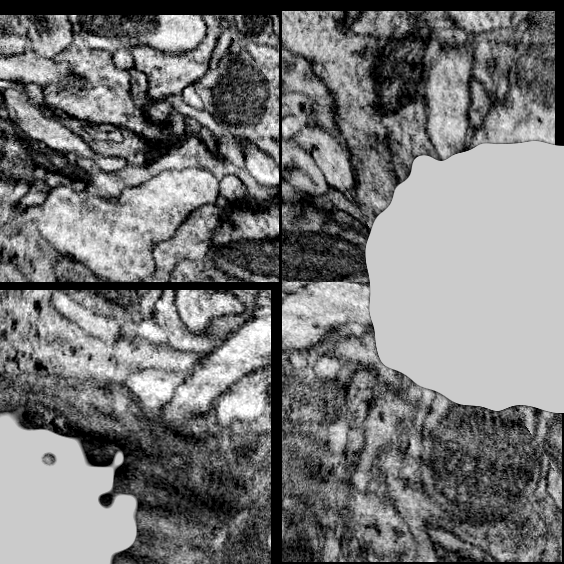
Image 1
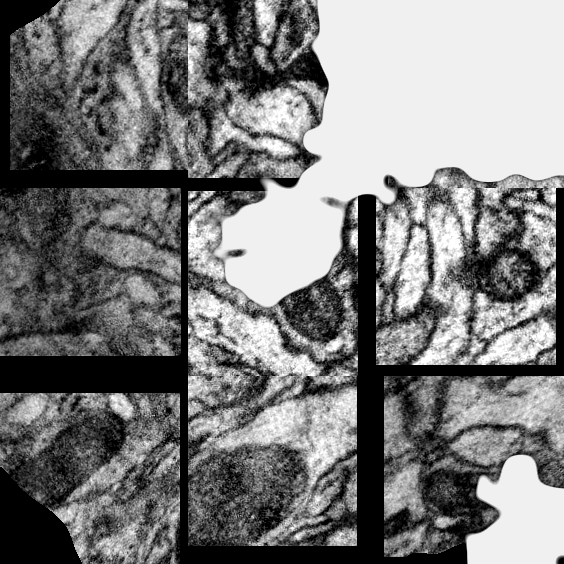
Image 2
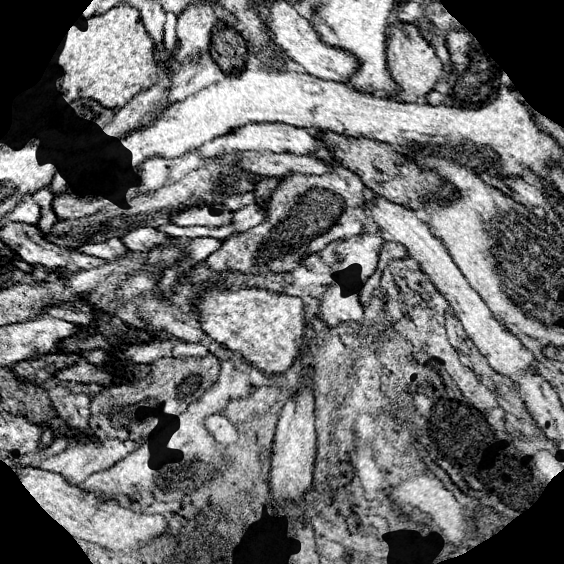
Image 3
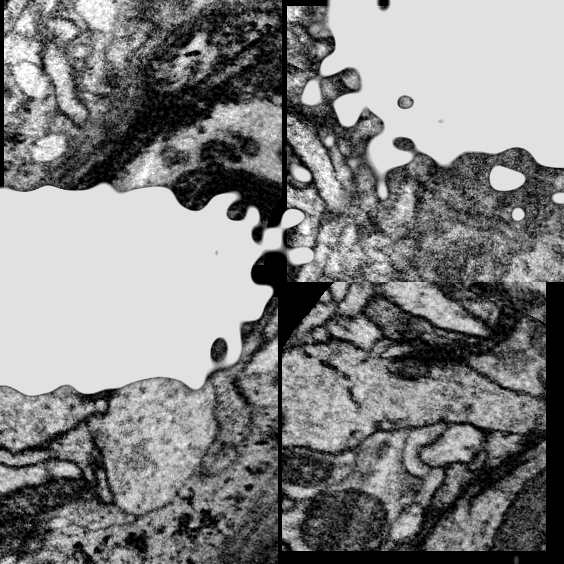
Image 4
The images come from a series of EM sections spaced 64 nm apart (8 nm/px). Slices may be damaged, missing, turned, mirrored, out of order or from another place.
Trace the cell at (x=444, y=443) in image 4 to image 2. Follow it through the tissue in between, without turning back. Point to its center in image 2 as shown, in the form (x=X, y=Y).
(x=415, y=275)

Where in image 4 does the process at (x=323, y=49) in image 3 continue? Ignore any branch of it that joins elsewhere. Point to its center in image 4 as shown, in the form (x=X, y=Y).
(x=416, y=294)

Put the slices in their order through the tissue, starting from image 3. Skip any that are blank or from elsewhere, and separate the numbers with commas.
3, 2, 1, 4

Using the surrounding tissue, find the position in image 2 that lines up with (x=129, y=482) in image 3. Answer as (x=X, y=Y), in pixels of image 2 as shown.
(x=111, y=68)

